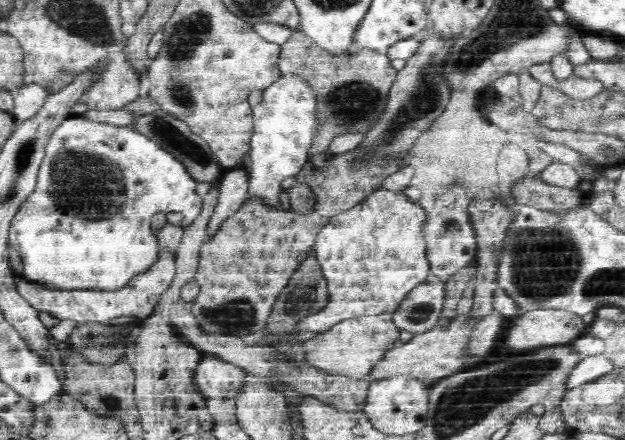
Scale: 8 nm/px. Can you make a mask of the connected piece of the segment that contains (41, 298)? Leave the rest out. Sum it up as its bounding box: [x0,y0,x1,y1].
[18,244,176,325]

